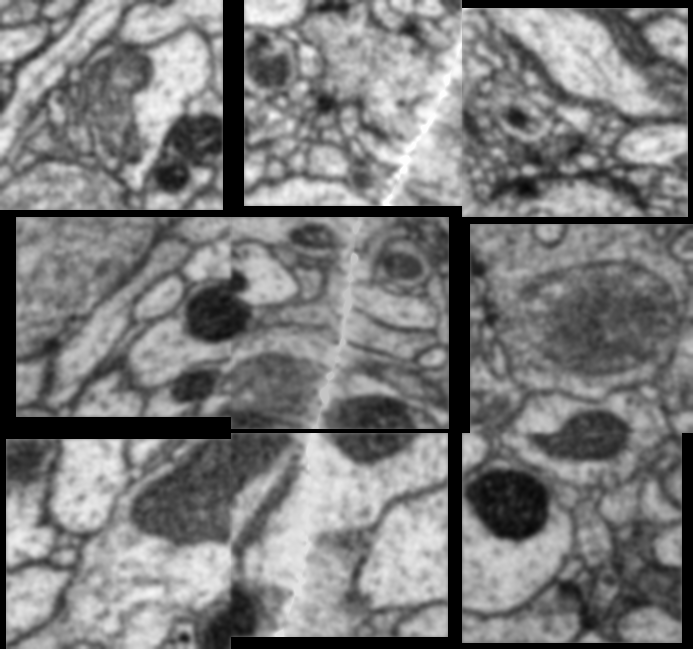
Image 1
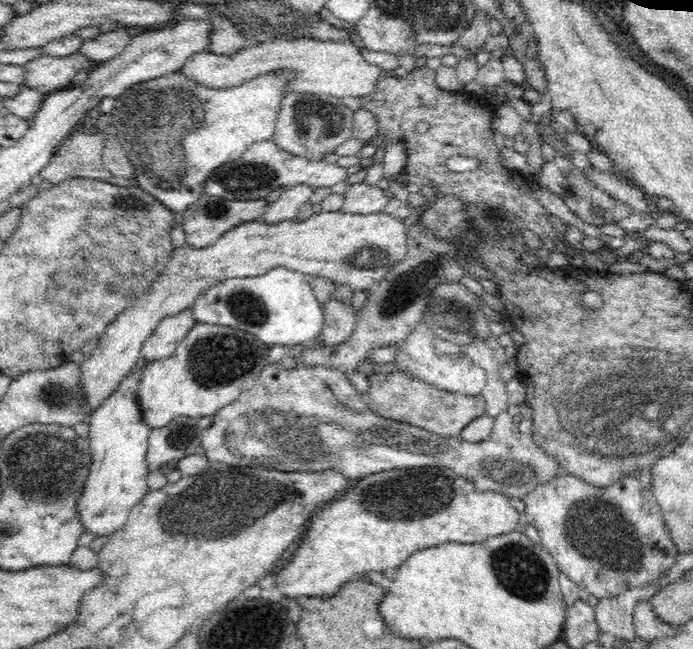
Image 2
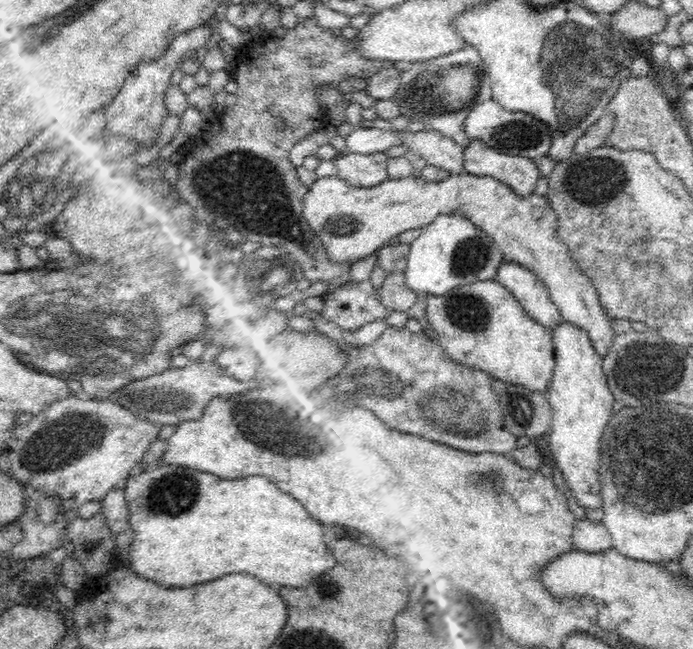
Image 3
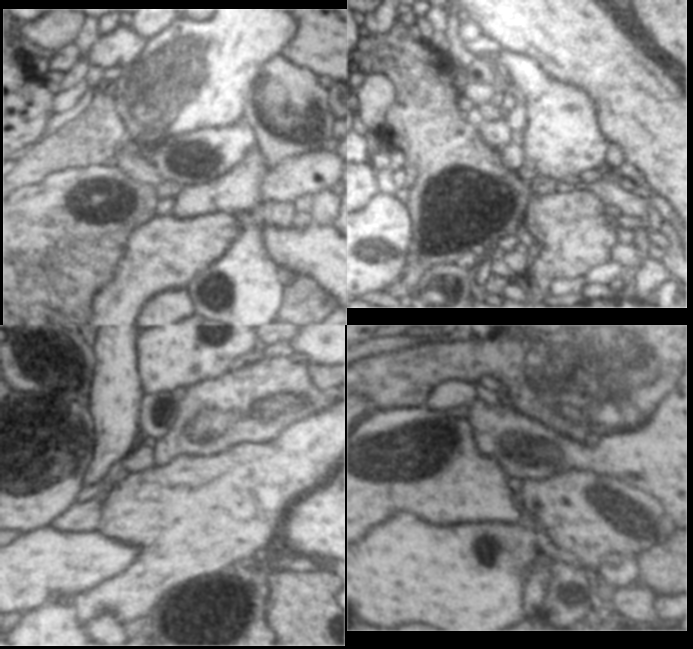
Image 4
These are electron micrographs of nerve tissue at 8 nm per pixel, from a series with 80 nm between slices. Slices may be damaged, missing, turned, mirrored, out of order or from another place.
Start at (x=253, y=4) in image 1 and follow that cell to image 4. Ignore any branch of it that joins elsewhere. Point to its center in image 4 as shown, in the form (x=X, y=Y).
(x=324, y=42)

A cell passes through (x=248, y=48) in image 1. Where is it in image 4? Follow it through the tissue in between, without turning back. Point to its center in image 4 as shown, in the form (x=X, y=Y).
(x=287, y=107)

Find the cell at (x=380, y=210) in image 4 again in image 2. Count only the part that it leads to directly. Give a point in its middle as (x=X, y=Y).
(x=362, y=248)

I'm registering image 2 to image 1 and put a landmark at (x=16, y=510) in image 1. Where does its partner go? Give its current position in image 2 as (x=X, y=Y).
(x=34, y=513)

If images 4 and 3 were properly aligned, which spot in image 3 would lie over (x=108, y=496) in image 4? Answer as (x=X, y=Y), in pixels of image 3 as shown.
(x=564, y=507)

